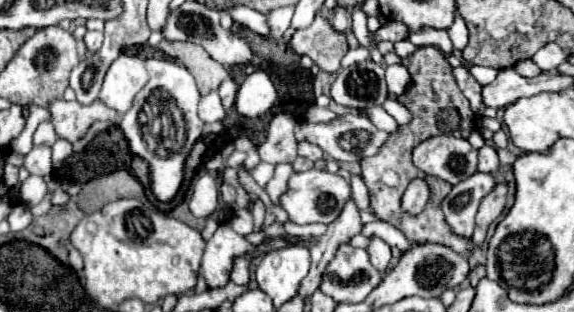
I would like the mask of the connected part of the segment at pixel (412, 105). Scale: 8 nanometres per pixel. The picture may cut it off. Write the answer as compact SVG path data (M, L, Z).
M420 47L416 53L404 57L402 65L410 71L412 85L402 95L398 95L398 101L412 113L412 121L408 125L400 125L394 133L390 133L388 141L380 147L376 155L362 159L362 179L370 193L370 207L378 219L398 227L412 243L440 243L454 249L460 255L468 255L474 249L470 239L458 239L458 235L454 235L442 219L440 203L450 193L450 183L440 181L436 177L426 177L430 187L430 199L420 215L408 215L400 207L400 199L408 183L416 179L418 173L418 169L412 163L412 149L418 143L436 135L456 135L468 139L468 135L476 127L476 115L472 113L464 93L458 89L456 79L452 77L452 67L438 47Z

